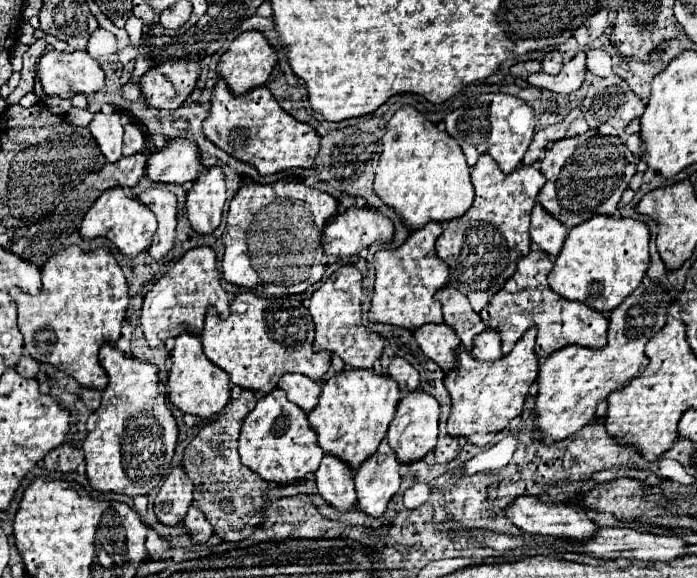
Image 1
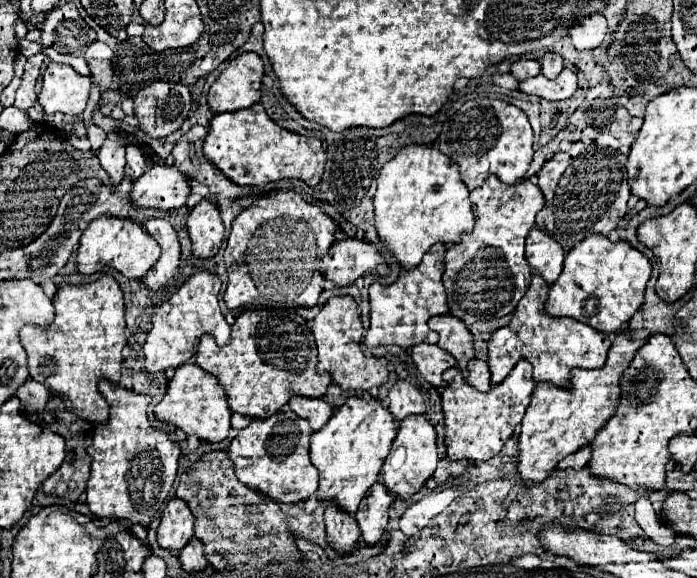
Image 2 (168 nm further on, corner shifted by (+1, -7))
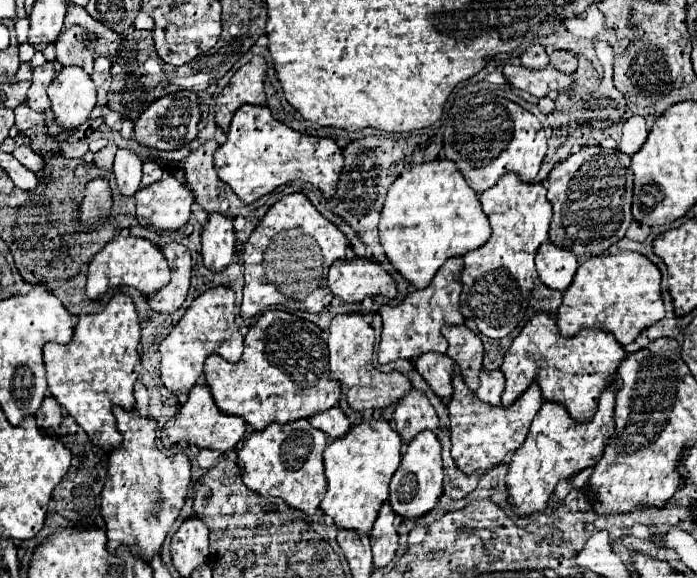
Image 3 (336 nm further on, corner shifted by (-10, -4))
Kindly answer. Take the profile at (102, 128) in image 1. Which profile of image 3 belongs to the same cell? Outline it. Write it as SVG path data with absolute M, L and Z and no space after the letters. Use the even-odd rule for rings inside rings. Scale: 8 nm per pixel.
M117 149L113 173L117 177L117 187L123 195L133 197L135 191L141 187L141 165L143 161L131 153L129 149Z

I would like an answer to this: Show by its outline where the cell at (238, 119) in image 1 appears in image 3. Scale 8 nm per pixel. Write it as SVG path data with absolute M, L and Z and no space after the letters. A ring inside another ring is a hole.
M243 105L233 115L227 131L227 141L215 151L215 169L239 199L253 203L265 193L291 181L309 181L323 191L325 197L335 195L339 171L343 167L343 153L329 137L309 137L289 129L285 123L273 119L265 105Z

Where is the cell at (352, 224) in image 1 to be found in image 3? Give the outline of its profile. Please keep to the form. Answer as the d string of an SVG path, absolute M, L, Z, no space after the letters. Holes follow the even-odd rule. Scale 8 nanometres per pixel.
M367 257L335 261L329 267L327 283L333 295L345 303L357 303L379 293L393 299L397 293L395 279L381 267L381 263Z

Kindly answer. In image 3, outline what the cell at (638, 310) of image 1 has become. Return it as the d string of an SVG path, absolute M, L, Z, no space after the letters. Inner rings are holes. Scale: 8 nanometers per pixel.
M617 383L605 387L605 391L599 397L597 413L591 417L591 421L585 423L575 421L561 403L555 401L543 403L543 407L537 411L531 423L525 443L513 455L505 479L505 485L509 489L509 501L515 505L515 511L519 515L545 509L549 495L555 491L555 485L561 479L571 477L585 467L593 467L601 459L607 441L615 433L613 413L617 391L619 391Z

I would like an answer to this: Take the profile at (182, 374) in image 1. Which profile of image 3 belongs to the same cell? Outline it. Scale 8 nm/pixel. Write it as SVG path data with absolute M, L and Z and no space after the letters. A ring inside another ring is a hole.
M197 383L189 391L187 401L181 403L177 413L165 423L159 437L163 439L165 447L171 447L173 443L179 443L179 445L195 443L197 447L209 447L209 449L227 451L227 449L233 449L239 443L243 433L245 433L245 421L239 415L227 415L227 413L219 411L219 407L213 401L211 389L207 389L205 383Z

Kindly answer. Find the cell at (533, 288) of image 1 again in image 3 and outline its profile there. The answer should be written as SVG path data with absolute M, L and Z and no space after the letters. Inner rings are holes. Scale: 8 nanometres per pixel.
M537 311L531 321L513 339L505 353L501 371L507 379L503 391L503 405L511 405L531 381L537 381L547 401L557 401L567 407L573 419L587 421L597 411L601 391L617 379L617 367L627 357L619 341L599 329L581 329L573 337L559 333L555 317L547 311Z

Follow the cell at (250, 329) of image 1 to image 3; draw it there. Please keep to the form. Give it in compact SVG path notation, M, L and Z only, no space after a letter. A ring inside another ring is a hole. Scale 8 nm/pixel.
M281 309L265 311L259 321L249 327L245 335L245 351L241 361L229 363L221 355L209 355L205 361L205 381L211 387L213 399L223 413L239 415L249 423L253 429L261 431L269 423L289 423L301 417L311 417L315 411L325 411L339 403L341 383L329 379L327 367L327 343L325 333L311 321L301 319L293 313Z

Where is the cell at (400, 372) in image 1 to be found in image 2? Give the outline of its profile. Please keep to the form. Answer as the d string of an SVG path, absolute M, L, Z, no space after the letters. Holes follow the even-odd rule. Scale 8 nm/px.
M398 380L392 386L388 398L390 398L390 408L388 410L392 412L396 422L402 422L408 416L426 412L426 406L424 406L420 390L416 386L404 382L404 380Z

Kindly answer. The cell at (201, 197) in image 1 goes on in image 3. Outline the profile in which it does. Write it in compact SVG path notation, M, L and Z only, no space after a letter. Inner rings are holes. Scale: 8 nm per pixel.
M211 213L207 225L201 231L201 255L203 263L211 271L225 269L235 253L235 235L233 221L221 213Z

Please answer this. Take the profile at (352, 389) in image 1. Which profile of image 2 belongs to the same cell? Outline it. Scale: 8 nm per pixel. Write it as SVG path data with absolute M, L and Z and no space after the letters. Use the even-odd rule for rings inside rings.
M364 396L348 398L342 408L334 410L330 422L310 438L310 458L320 472L316 498L322 502L334 502L340 510L354 514L368 488L378 482L380 468L390 454L394 438L396 420L380 400L370 398L366 402Z

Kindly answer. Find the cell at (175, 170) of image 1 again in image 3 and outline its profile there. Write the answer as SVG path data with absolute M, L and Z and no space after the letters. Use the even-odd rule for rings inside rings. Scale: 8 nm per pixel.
M169 173L163 179L155 181L153 185L139 189L135 193L135 199L137 199L137 221L143 227L151 227L153 231L163 233L165 229L175 231L189 221L191 205L195 201L195 195L191 193L191 189L185 183L181 183L173 173Z

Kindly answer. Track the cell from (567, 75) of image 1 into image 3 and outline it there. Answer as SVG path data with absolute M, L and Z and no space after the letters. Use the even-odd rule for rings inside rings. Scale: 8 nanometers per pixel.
M507 63L503 65L503 73L513 87L523 89L535 97L545 97L549 91L567 91L573 85L573 77L559 73L551 65L545 69L525 69Z

